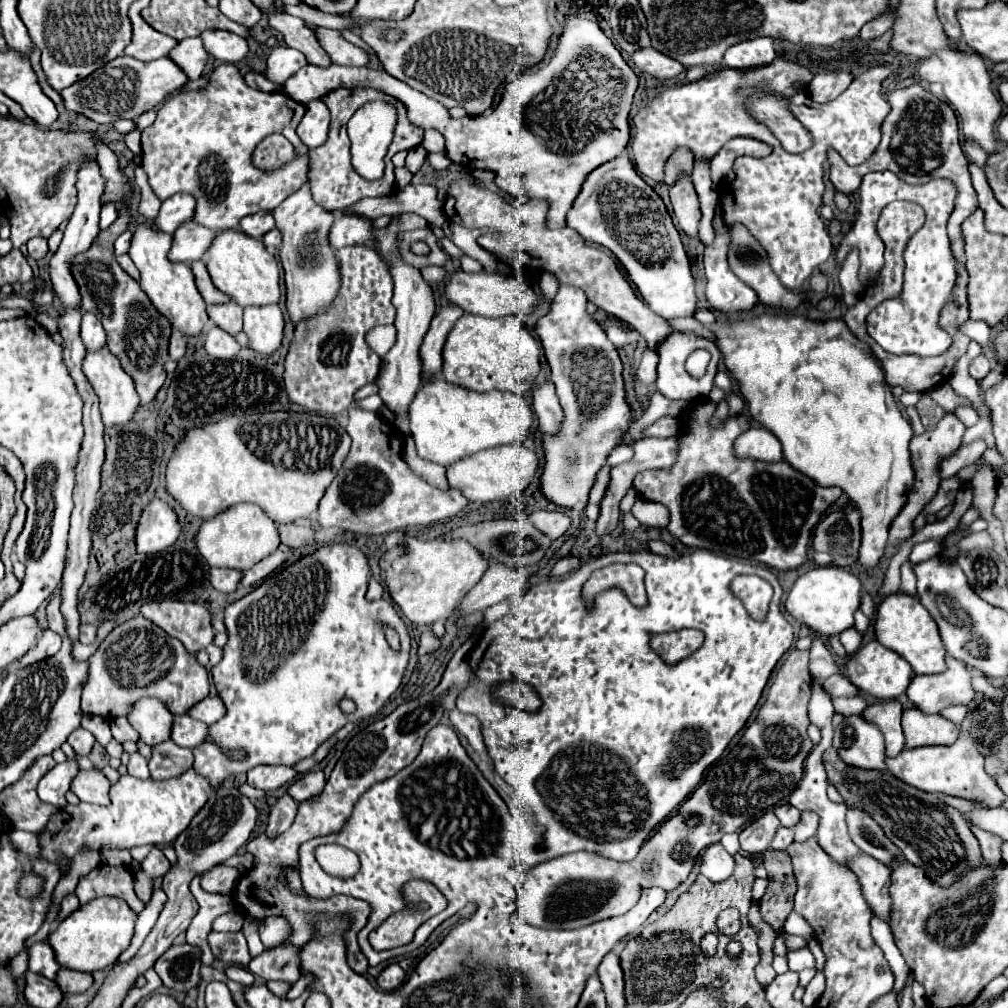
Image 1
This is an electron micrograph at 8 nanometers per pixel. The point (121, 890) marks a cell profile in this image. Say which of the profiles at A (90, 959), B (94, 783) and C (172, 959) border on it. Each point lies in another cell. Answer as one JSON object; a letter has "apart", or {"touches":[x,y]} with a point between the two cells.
{"A":{"touches":[117,898]},"B":"apart","C":"apart"}

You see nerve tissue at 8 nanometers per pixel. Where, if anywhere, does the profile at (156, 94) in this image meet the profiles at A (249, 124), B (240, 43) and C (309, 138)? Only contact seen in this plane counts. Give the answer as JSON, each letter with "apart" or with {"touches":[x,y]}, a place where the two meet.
{"A":{"touches":[167,97]},"B":"apart","C":"apart"}

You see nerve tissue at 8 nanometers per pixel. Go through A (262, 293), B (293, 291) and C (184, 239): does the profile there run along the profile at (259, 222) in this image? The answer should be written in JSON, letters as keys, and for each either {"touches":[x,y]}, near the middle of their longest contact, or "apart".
{"A":{"touches":[249,235]},"B":{"touches":[273,218]},"C":"apart"}

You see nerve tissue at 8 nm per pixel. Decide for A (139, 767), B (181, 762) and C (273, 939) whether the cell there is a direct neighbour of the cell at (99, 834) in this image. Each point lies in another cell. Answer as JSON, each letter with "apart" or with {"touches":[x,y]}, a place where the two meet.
{"A":{"touches":[138,777]},"B":{"touches":[172,776]},"C":"apart"}

